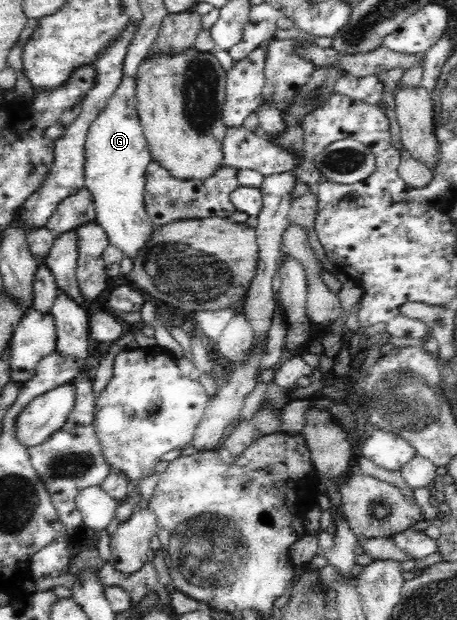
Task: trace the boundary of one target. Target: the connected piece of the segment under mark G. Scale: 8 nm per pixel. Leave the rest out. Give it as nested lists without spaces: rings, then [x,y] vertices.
[[[123,76],[114,94],[110,96],[106,106],[90,126],[85,143],[85,186],[94,201],[95,221],[108,235],[109,245],[118,248],[124,257],[136,261],[138,254],[145,248],[156,226],[150,221],[145,207],[146,168],[153,162],[153,157],[143,134],[143,127],[135,100],[135,76]]]

